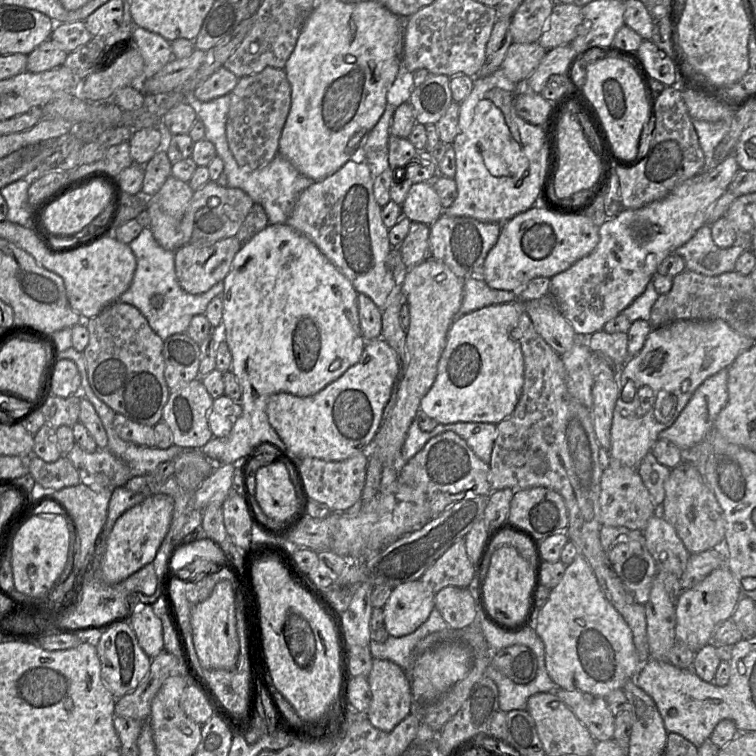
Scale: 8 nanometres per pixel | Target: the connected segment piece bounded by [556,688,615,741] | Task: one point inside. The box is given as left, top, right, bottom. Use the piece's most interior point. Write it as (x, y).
(593, 712)

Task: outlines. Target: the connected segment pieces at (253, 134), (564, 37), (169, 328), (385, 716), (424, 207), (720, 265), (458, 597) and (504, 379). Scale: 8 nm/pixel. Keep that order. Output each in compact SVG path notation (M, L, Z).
M266 67L261 72L239 78L229 93L226 122L229 149L242 170L255 170L277 154L279 139L291 105L291 86L284 69Z
M573 4L554 5L539 44L546 50L569 45L577 34L577 27L583 20L581 7Z
M144 227L129 247L136 258L136 269L130 287L117 301L136 307L163 341L174 334L186 333L192 318L205 314L210 301L223 291L224 282L220 281L202 294L185 292L176 277L174 252L162 248L149 227Z
M373 659L366 679L372 695L366 717L375 728L390 732L412 712L408 674L389 660Z
M433 181L413 183L401 205L403 216L411 222L433 224L444 212Z
M704 225L674 253L685 261L686 270L705 276L735 271L738 257L750 249L741 241L729 248L719 248L713 241L710 225Z
M447 586L435 594L435 608L453 630L466 629L474 622L477 604L481 611L479 594L468 588Z
M517 299L458 316L448 331L435 381L422 398L420 411L438 424L483 422L497 425L509 417L524 384L523 354L512 332L525 310L526 302Z

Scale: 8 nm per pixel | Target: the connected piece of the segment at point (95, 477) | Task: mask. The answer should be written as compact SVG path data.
M75 443L63 456L67 456L77 470L80 482L91 488L115 489L125 486L132 478L129 466L108 449L89 453Z

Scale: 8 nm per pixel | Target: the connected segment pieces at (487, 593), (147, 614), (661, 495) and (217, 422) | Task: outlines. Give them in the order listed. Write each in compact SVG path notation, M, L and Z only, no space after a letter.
M497 547L491 555L483 584L484 602L489 613L511 627L523 624L531 610L534 587L535 577L531 565L514 547Z
M141 603L129 621L140 647L153 659L164 649L162 622L152 605Z
M650 451L642 459L637 470L651 495L653 503L660 507L665 498L664 484L671 473L671 469L659 463Z
M222 395L213 400L212 408L208 414L208 424L215 438L223 438L230 434L236 420L242 414L239 401Z

